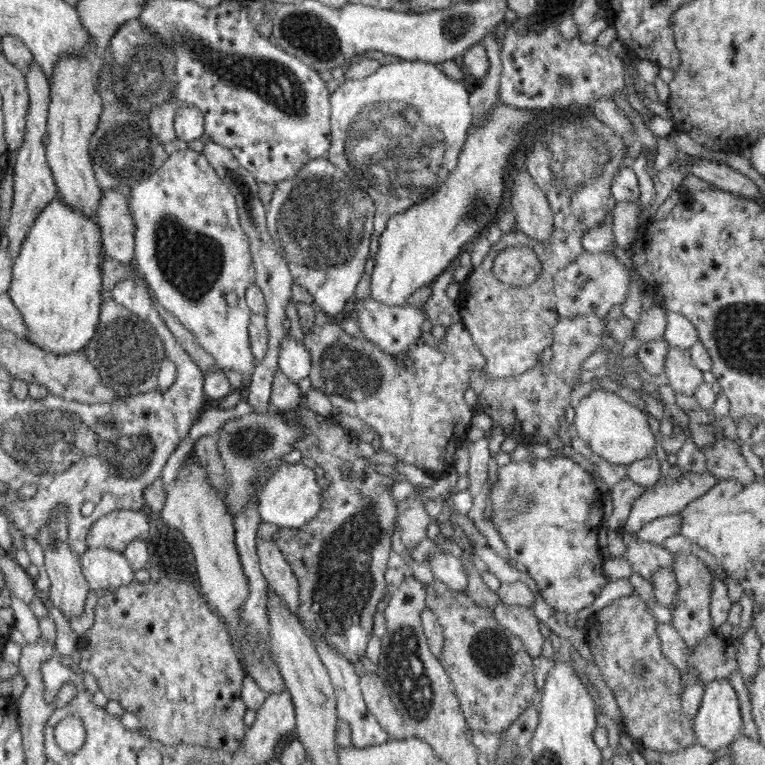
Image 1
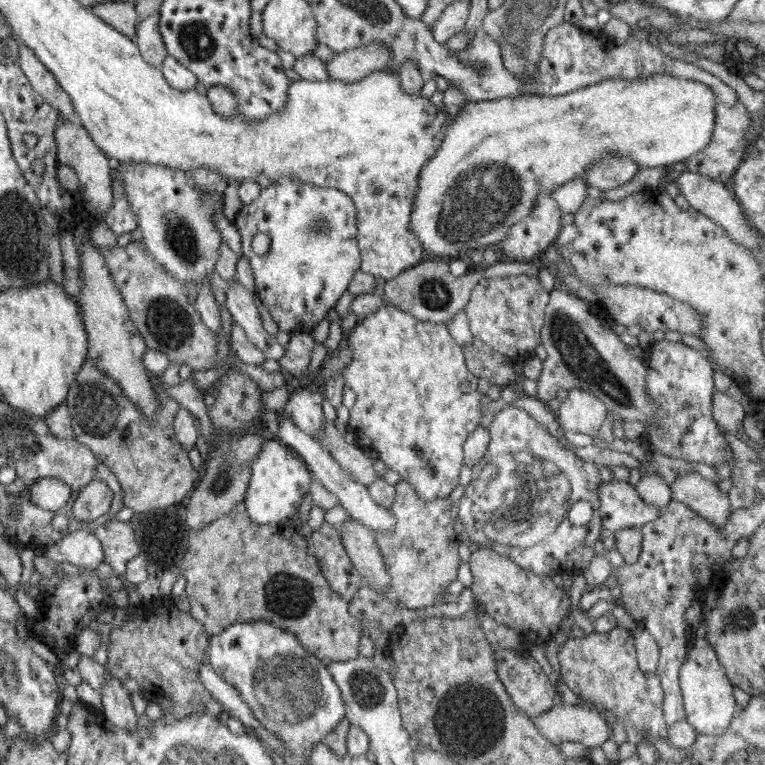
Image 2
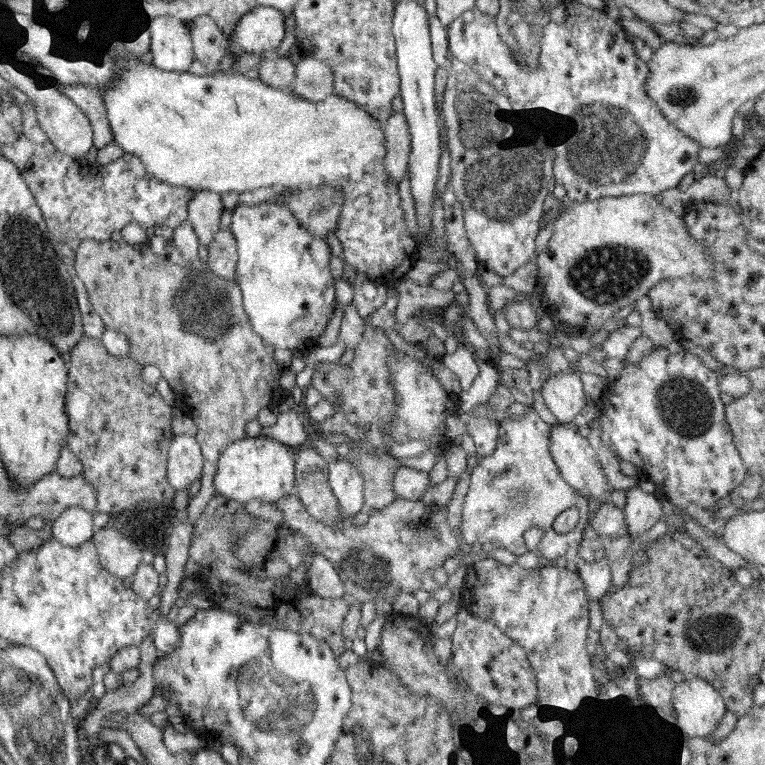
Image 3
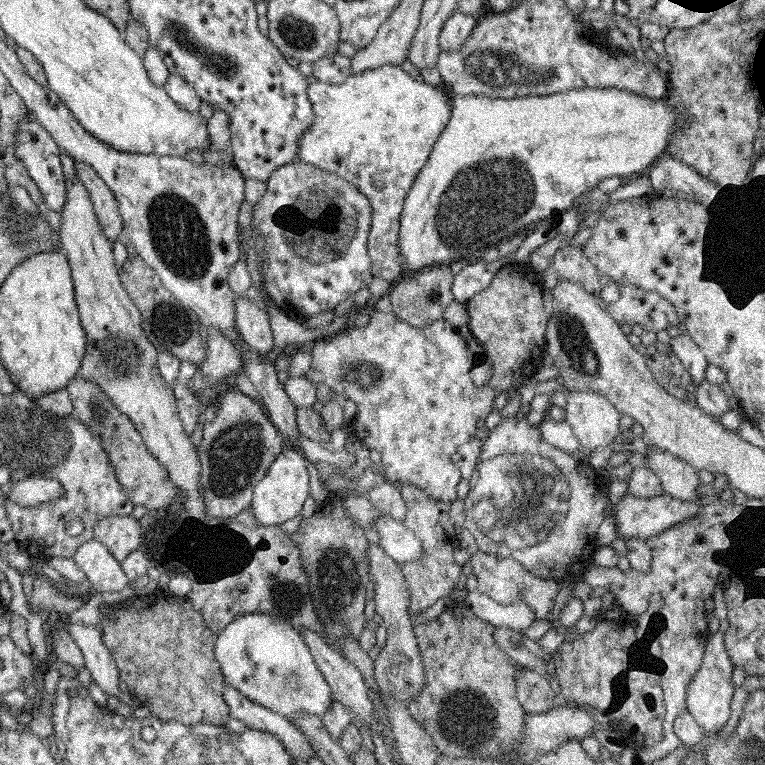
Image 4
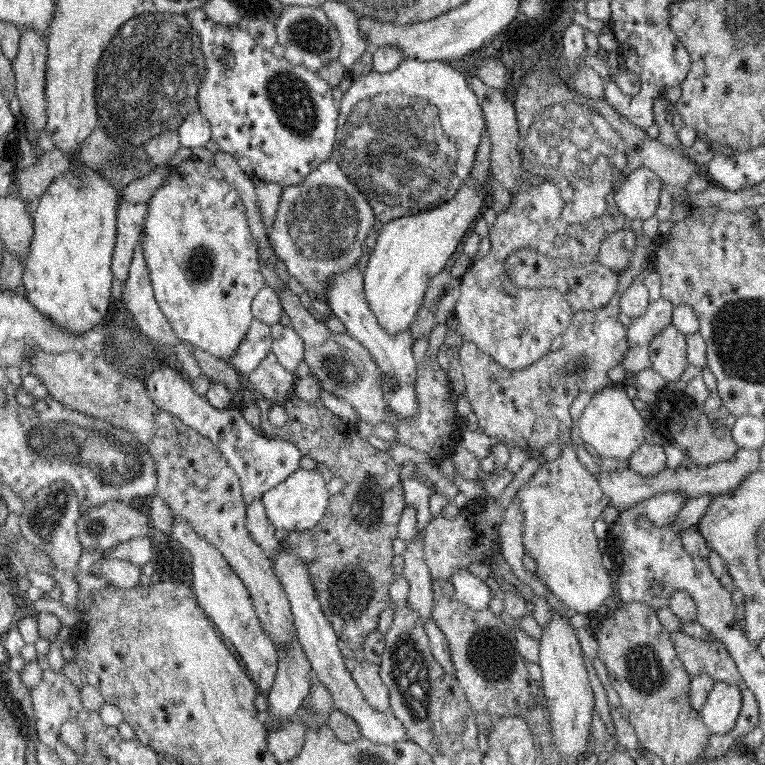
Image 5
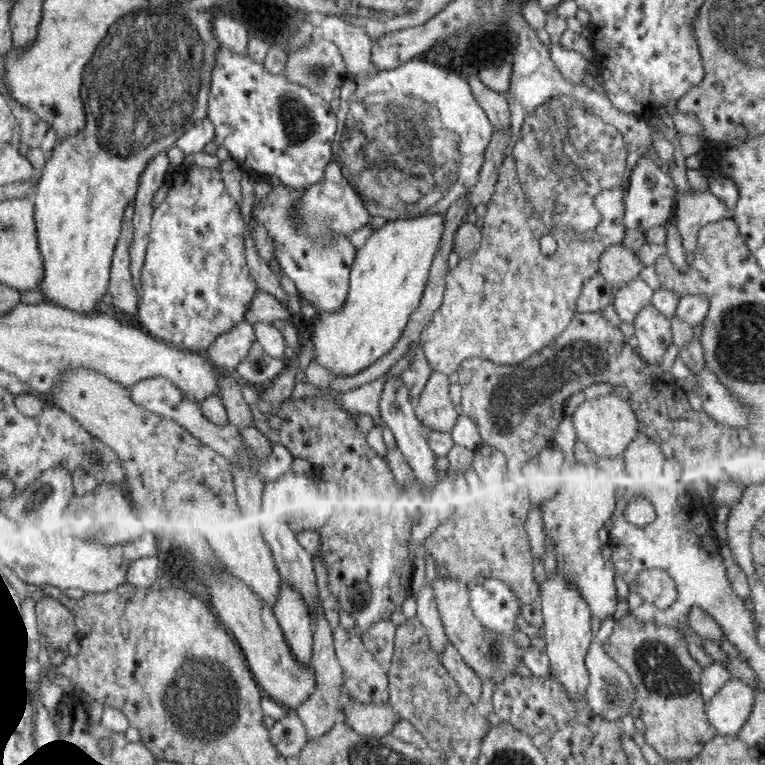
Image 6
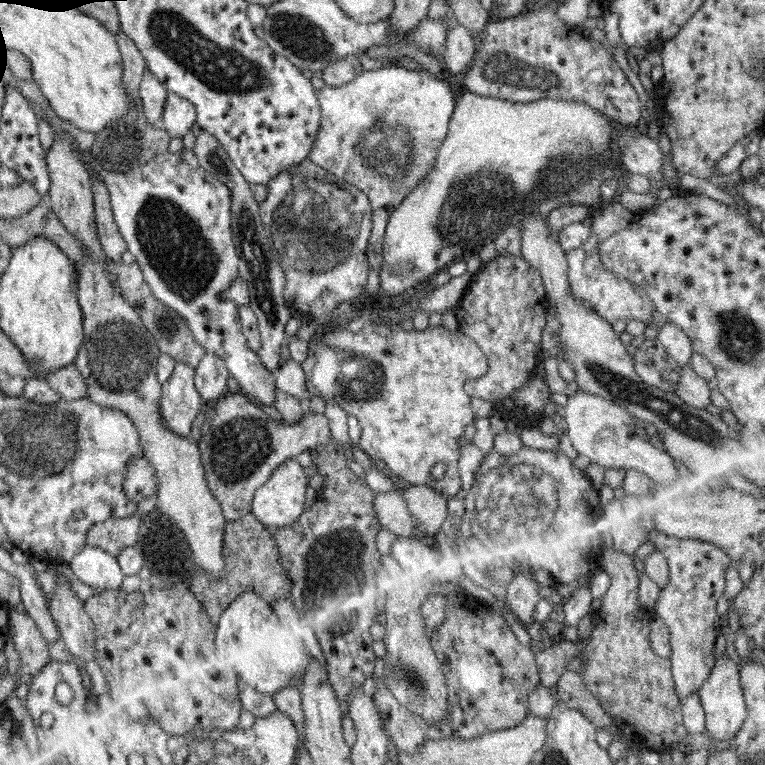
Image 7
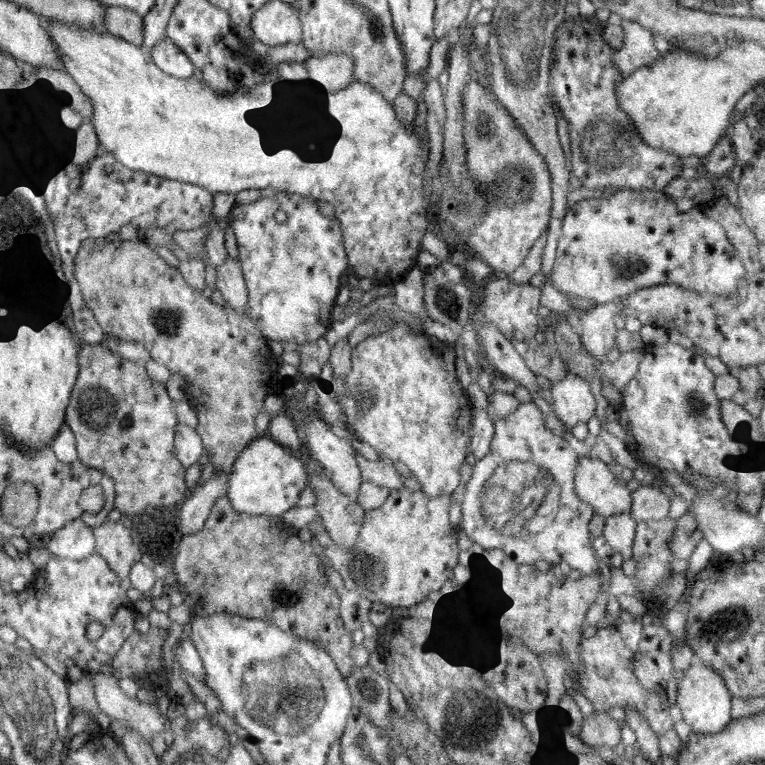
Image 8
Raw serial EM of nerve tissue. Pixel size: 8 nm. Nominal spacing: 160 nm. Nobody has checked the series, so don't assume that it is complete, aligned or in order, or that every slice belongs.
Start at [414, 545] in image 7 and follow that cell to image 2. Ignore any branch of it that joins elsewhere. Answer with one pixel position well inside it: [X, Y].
[355, 497]

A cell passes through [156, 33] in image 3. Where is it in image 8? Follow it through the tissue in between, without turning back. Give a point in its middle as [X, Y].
[168, 55]

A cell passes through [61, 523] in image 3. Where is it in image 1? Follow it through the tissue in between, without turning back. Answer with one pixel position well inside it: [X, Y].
[106, 570]

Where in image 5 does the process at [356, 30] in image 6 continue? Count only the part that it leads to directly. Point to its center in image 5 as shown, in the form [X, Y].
[354, 45]

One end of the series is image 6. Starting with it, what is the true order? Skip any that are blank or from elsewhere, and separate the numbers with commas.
6, 5, 1, 7, 4, 2, 8, 3

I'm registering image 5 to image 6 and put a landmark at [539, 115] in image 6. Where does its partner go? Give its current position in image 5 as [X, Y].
[545, 115]

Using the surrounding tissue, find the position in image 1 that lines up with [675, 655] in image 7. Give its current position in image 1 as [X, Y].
[670, 657]

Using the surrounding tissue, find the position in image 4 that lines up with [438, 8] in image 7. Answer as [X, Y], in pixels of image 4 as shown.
[443, 6]

